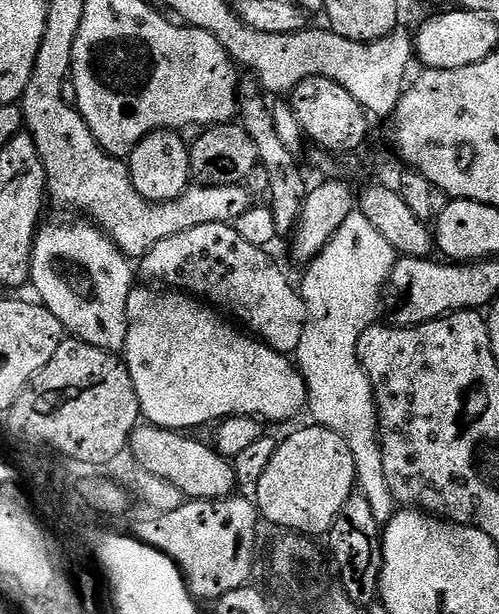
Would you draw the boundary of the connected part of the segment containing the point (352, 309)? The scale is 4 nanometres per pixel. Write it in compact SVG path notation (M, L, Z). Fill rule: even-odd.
M357 211L348 216L346 223L342 223L342 227L338 227L338 231L332 236L328 246L305 268L308 270L304 273L304 282L299 282L298 285L308 318L302 331L302 343L298 343L294 354L294 361L308 388L307 412L312 412L311 420L315 424L346 439L346 447L350 447L350 455L354 455L358 492L370 503L370 508L374 510L374 519L378 519L381 527L387 525L388 520L396 514L398 502L390 491L390 483L386 483L380 446L380 416L376 410L376 396L368 372L358 355L358 343L366 330L377 324L378 314L382 309L384 286L387 285L388 276L397 260L396 249L383 238L382 232L374 227L374 223L364 217L363 212Z

